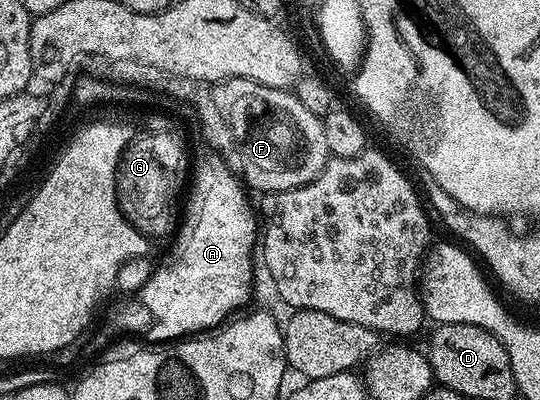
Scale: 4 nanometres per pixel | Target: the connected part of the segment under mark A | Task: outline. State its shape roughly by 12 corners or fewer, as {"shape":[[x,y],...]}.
{"shape":[[215,148],[193,153],[174,249],[140,287],[154,342],[247,307],[260,220]]}

